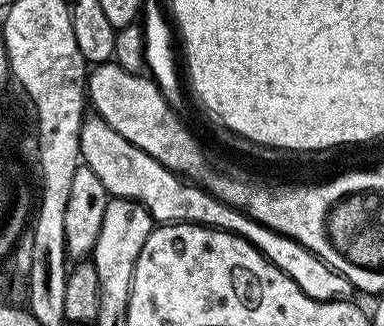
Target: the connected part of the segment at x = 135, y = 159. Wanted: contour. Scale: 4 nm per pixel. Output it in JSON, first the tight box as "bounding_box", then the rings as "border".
{"bounding_box":[81,116,355,302],"border":[[[96,116],[86,117],[81,129],[81,161],[95,176],[99,176],[103,188],[114,198],[126,198],[137,202],[143,208],[149,210],[154,223],[168,224],[170,222],[182,222],[183,224],[195,224],[215,228],[223,232],[238,234],[249,241],[264,258],[279,272],[283,272],[311,300],[320,302],[340,302],[354,297],[355,291],[351,280],[343,276],[339,271],[333,270],[315,252],[303,248],[291,236],[275,232],[267,228],[262,222],[256,222],[243,210],[237,210],[231,204],[219,200],[211,191],[200,184],[194,184],[186,180],[182,175],[173,170],[168,170],[155,156],[147,156],[143,148],[135,148],[111,124],[107,124],[102,118]]]}

